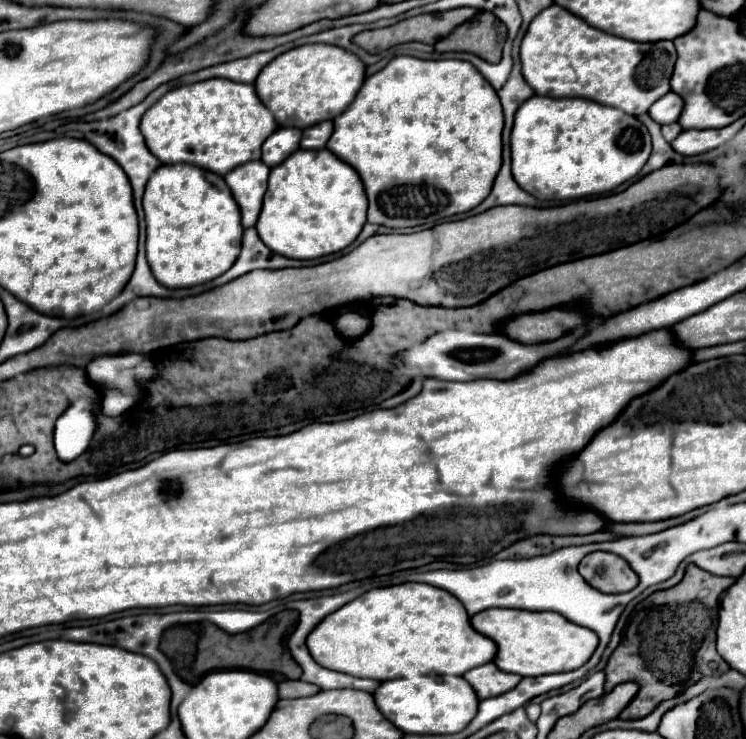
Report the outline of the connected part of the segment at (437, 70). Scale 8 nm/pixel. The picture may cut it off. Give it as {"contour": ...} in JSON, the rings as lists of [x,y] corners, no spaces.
{"contour":[[[399,55],[399,57],[391,59],[385,69],[381,69],[375,75],[365,79],[355,101],[333,123],[335,123],[335,131],[327,141],[327,149],[331,153],[335,153],[337,157],[341,157],[345,163],[353,165],[353,169],[359,173],[361,181],[365,185],[367,199],[369,199],[367,221],[375,223],[375,225],[385,225],[385,227],[393,227],[393,229],[417,227],[417,225],[435,225],[437,221],[447,219],[451,215],[471,211],[489,195],[493,181],[495,181],[495,177],[501,169],[501,131],[503,131],[501,101],[497,97],[497,91],[489,85],[489,81],[485,81],[485,77],[481,77],[481,73],[477,73],[477,69],[467,61],[459,61],[459,59],[423,61],[423,59],[417,59],[417,57]]]}

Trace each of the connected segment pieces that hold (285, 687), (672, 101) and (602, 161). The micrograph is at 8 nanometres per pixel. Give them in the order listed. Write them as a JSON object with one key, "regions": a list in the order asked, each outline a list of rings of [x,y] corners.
{"regions":[[[[283,681],[279,683],[279,697],[281,699],[297,699],[297,697],[309,697],[319,693],[321,689],[313,683],[305,681]]],[[[671,91],[665,97],[661,97],[661,101],[655,101],[649,107],[651,119],[657,121],[659,125],[675,123],[679,119],[681,111],[683,111],[683,99],[677,93],[671,93]]],[[[533,95],[515,113],[511,131],[513,179],[539,201],[567,201],[607,193],[635,177],[651,153],[651,137],[637,117],[589,99]]]]}

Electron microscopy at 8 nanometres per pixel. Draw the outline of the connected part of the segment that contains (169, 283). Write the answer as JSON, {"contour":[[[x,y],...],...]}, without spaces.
{"contour":[[[161,165],[149,179],[143,197],[143,209],[147,221],[147,263],[161,285],[169,289],[203,285],[223,275],[239,257],[243,235],[239,209],[229,193],[229,187],[215,173],[197,169],[193,165]]]}

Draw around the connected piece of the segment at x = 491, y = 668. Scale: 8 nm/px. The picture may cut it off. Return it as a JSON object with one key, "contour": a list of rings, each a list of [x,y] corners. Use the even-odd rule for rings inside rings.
{"contour":[[[487,663],[477,669],[471,669],[463,677],[473,685],[479,699],[489,699],[489,697],[497,697],[501,693],[507,693],[513,687],[517,687],[517,683],[521,681],[519,675],[505,673],[505,671],[497,669],[495,663]]]}

